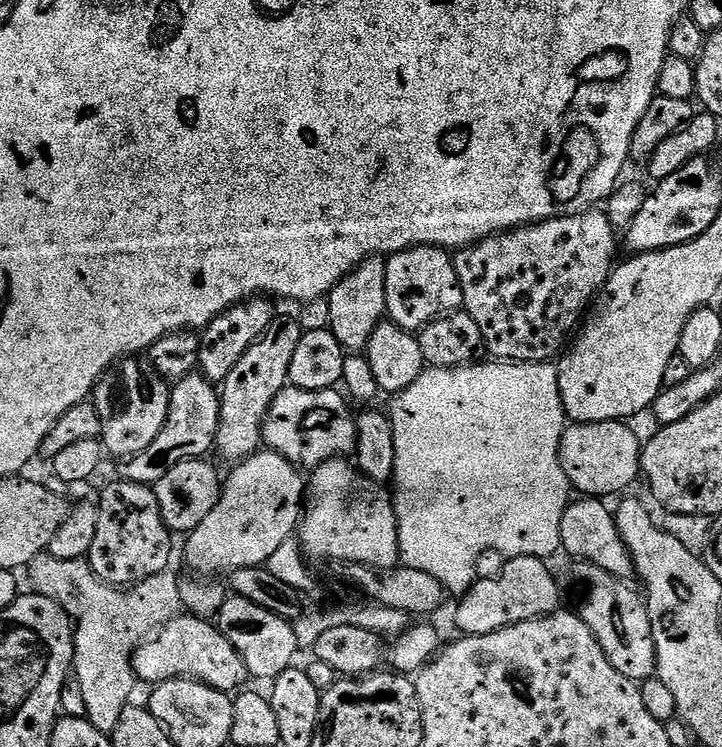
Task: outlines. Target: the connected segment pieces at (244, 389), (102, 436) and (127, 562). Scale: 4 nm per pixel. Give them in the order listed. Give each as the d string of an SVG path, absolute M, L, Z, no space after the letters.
M277 318L271 326L242 354L238 366L230 370L224 379L220 393L220 421L216 431L215 451L221 452L231 462L239 462L247 456L253 456L262 444L264 419L280 391L289 387L288 371L294 359L294 350L298 347L302 327L296 320Z
M125 358L112 365L96 383L90 399L98 410L99 439L119 458L137 456L162 430L168 417L169 381L163 380L147 358Z
M123 478L117 480L103 490L100 500L97 499L98 525L86 558L99 579L122 588L167 571L174 538L161 518L155 489Z

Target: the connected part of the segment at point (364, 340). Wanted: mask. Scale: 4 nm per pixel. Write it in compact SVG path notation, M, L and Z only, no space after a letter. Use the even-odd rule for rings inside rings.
M371 256L363 260L358 267L338 286L334 286L326 297L328 304L328 321L326 327L329 332L338 338L345 353L360 354L368 347L368 339L372 331L385 319L388 307L386 306L386 260L383 256Z

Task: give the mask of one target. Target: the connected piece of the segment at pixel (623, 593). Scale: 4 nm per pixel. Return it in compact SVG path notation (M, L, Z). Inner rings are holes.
M583 562L575 566L572 576L581 588L578 614L582 622L590 626L606 658L610 658L610 666L614 666L618 674L637 682L653 679L656 676L656 647L645 597L639 591L636 593L631 583L606 574L606 570L598 566Z

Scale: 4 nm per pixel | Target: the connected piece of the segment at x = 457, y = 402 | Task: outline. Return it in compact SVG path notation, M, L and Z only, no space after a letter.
M477 362L463 364L460 368L429 367L406 390L395 393L390 411L392 429L394 430L394 470L391 483L394 488L396 521L398 522L398 546L400 547L400 564L406 568L423 570L442 582L449 597L459 598L472 589L478 579L476 563L483 552L497 552L503 558L513 556L533 556L547 561L548 556L561 551L560 527L562 514L566 514L570 497L574 489L568 483L566 470L562 470L560 461L560 439L566 427L566 417L562 406L562 396L558 390L557 365L552 362L542 364L513 364L511 362Z

